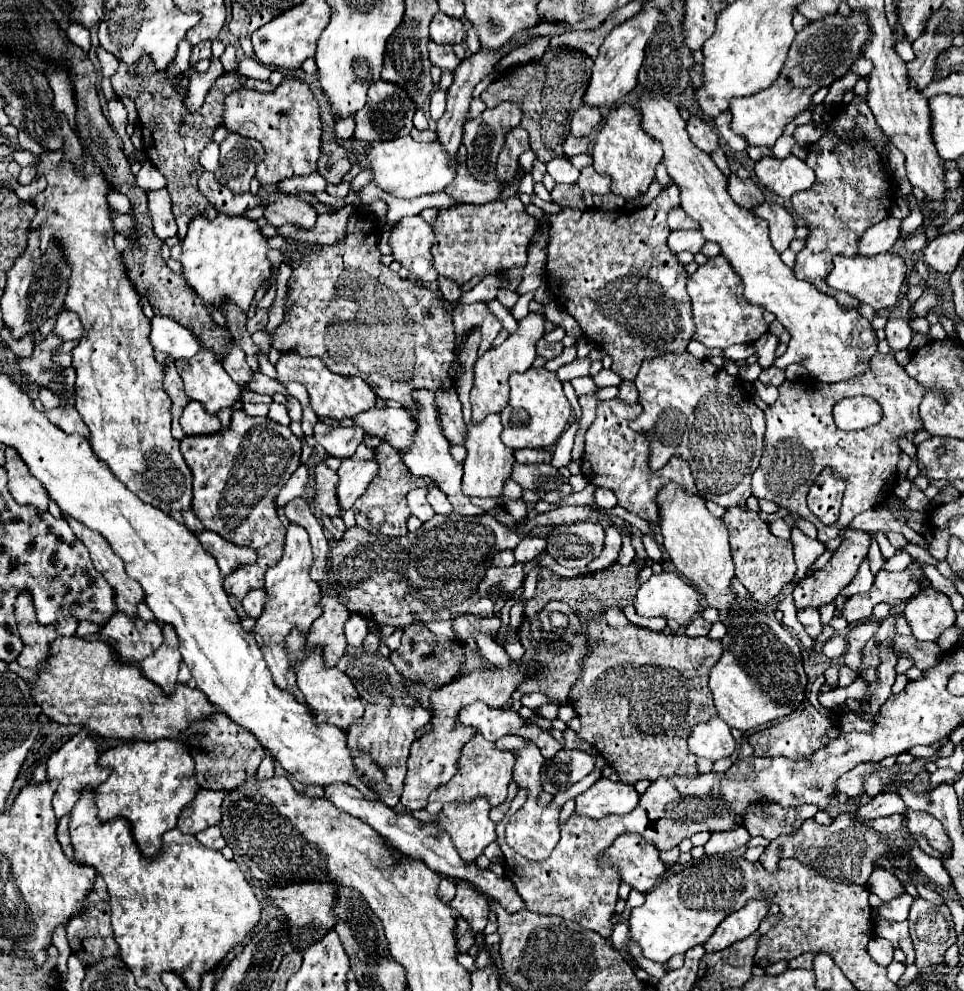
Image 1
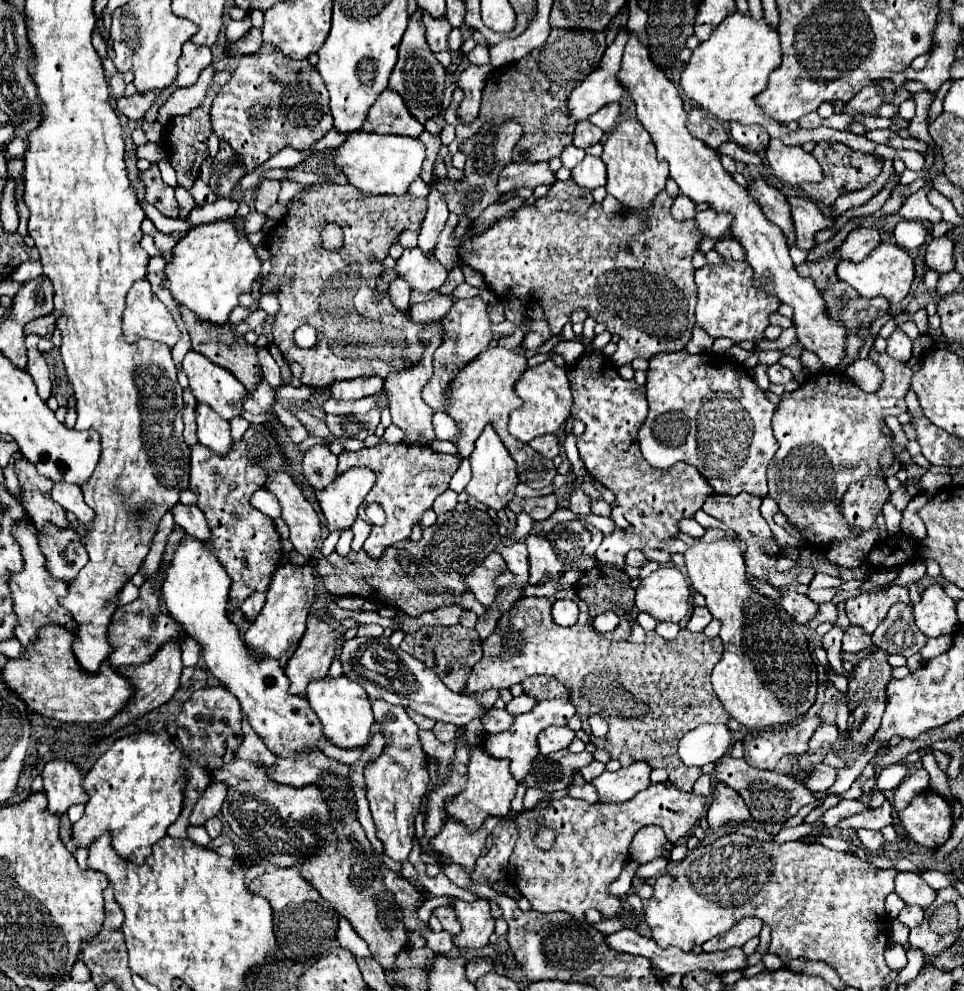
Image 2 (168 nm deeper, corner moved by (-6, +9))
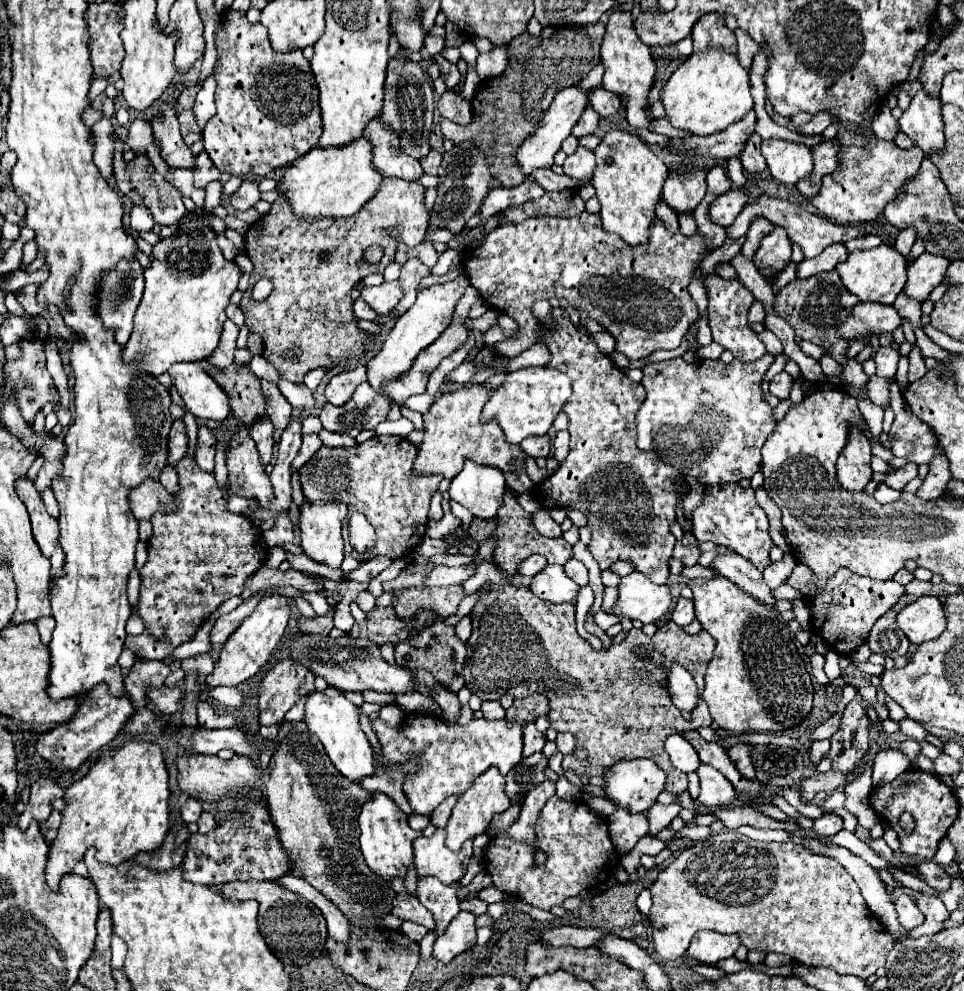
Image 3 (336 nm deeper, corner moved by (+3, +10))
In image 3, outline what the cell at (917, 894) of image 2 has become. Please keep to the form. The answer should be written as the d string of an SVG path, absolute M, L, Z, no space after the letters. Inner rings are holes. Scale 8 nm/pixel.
M914 893L912 895L916 899L916 905L920 907L920 911L924 913L925 920L922 925L908 932L906 938L919 938L922 935L936 935L938 931L944 929L944 919L948 919L948 911L944 907L944 903L936 897L924 895L924 893Z

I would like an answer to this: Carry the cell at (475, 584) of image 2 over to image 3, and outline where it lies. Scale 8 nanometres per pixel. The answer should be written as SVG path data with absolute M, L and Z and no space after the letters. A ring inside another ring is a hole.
M470 563L470 565L460 565L460 567L444 567L444 565L438 565L438 567L432 567L424 585L426 587L434 587L434 585L440 585L440 587L450 587L450 585L460 585L464 583L472 573L474 573L476 565Z

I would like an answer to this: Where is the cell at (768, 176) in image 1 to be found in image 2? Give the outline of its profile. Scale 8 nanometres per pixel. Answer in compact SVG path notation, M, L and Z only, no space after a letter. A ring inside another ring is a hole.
M769 140L765 156L775 176L785 184L797 186L801 182L821 182L819 162L801 146L785 146L781 140Z

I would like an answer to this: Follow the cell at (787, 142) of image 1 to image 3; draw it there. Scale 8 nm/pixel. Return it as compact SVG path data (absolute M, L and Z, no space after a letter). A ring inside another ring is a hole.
M724 51L692 53L668 79L660 101L666 109L666 119L672 127L684 129L692 135L714 135L724 131L730 123L740 121L754 105L750 95L750 73L740 67L738 57Z

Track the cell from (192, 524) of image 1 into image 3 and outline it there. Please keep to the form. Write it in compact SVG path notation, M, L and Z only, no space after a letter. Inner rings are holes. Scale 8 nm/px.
M170 464L167 466L160 474L160 482L166 490L174 495L174 493L177 493L179 490L178 486L178 475L176 473L176 468L174 464Z

